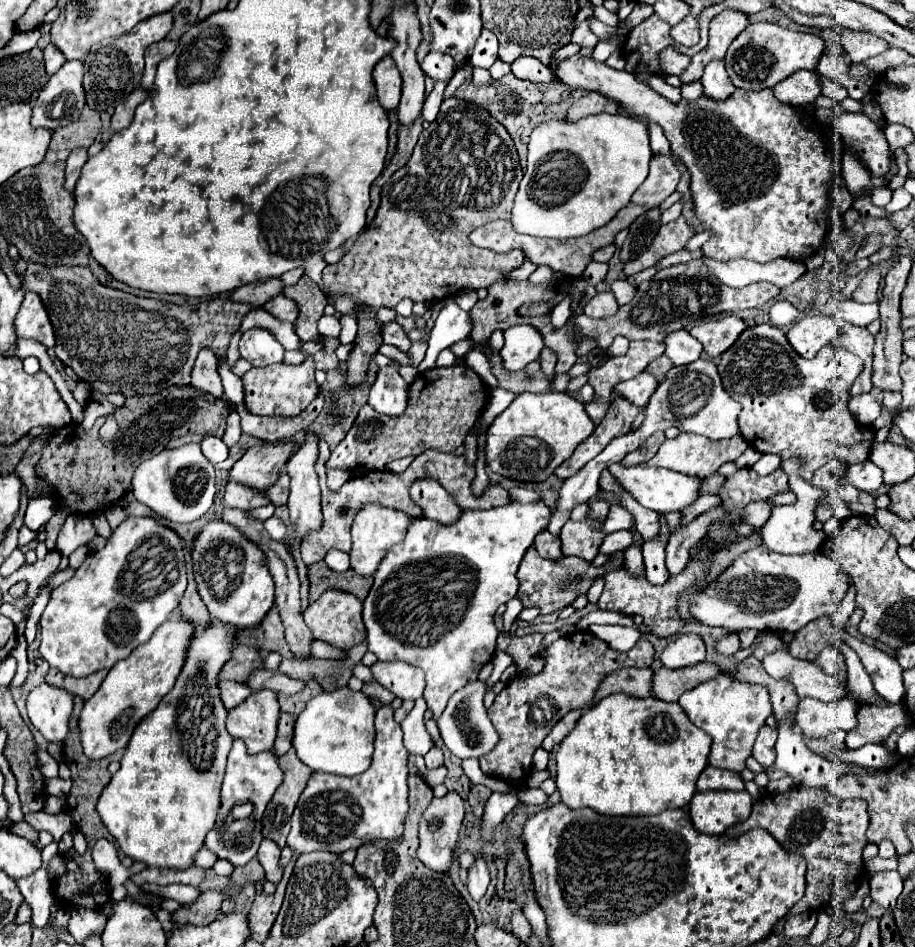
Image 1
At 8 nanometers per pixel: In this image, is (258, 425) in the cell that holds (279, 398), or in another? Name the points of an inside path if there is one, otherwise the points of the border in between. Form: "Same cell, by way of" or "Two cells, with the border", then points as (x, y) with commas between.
Two cells, with the border (244, 404), (251, 414), (256, 414), (257, 416), (290, 418), (299, 416), (320, 395)

